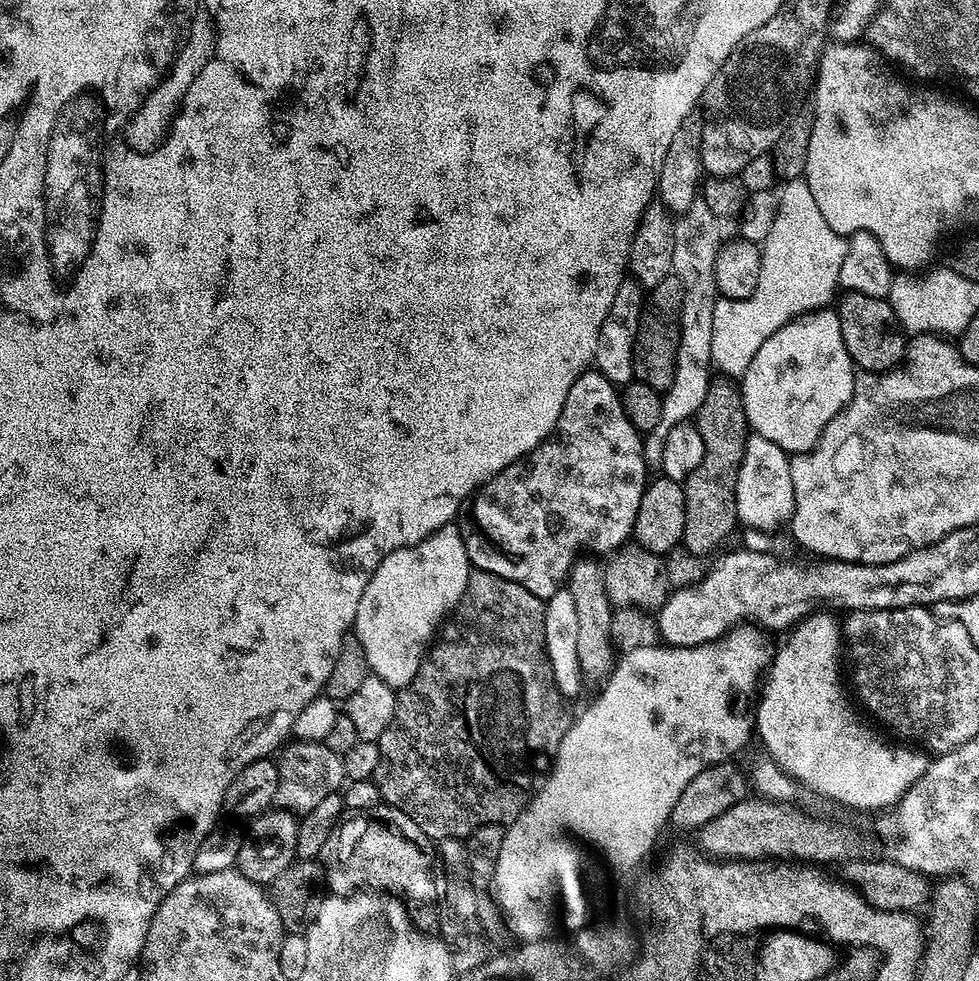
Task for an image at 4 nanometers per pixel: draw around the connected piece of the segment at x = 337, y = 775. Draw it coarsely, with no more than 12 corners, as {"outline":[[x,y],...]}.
{"outline":[[326,742],[278,752],[275,807],[314,810],[345,787],[344,758]]}

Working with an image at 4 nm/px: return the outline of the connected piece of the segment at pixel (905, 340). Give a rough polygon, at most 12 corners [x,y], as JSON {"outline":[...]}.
{"outline":[[841,296],[857,369],[901,367],[910,340],[887,299]]}

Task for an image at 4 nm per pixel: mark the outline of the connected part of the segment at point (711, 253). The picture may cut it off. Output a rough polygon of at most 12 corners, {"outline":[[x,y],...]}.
{"outline":[[697,198],[676,220],[680,345],[662,418],[643,437],[656,466],[714,382],[718,217]]}

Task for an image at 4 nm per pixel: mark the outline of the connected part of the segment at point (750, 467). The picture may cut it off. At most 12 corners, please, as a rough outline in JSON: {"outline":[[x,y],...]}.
{"outline":[[749,435],[736,515],[769,533],[794,510],[789,453]]}

